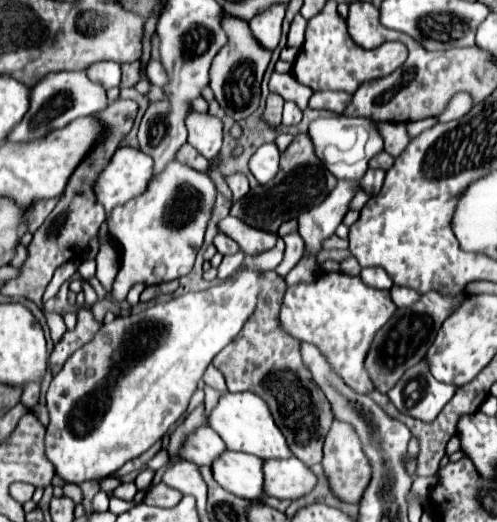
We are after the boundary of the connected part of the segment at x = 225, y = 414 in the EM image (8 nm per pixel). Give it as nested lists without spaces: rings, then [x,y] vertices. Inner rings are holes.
[[[228,392],[226,396],[220,398],[218,406],[210,412],[208,420],[210,420],[210,428],[216,430],[218,436],[222,436],[222,440],[226,442],[226,446],[234,452],[254,454],[262,460],[292,458],[294,456],[292,450],[286,446],[286,438],[282,436],[282,432],[274,424],[266,402],[262,402],[262,398],[258,398],[252,392],[238,392],[238,394]]]

